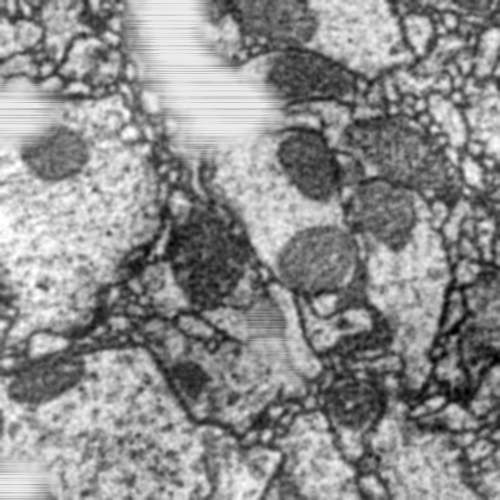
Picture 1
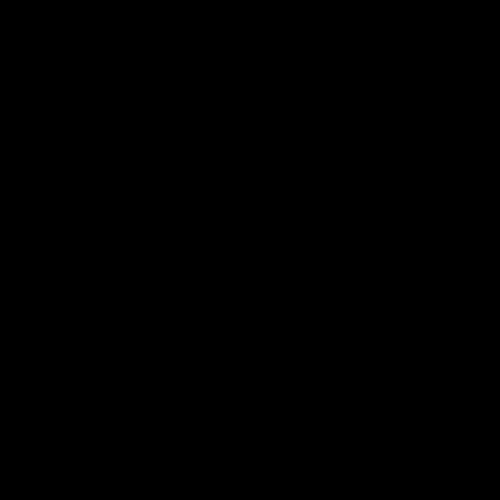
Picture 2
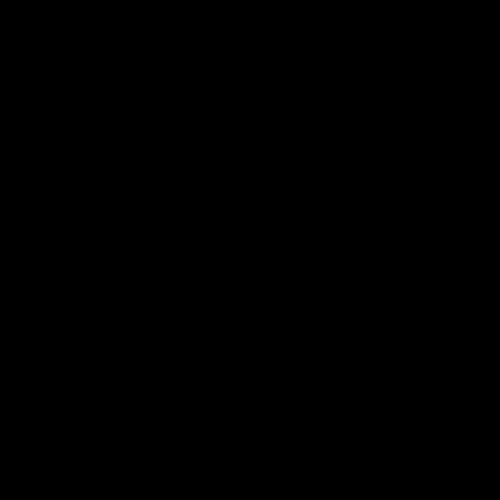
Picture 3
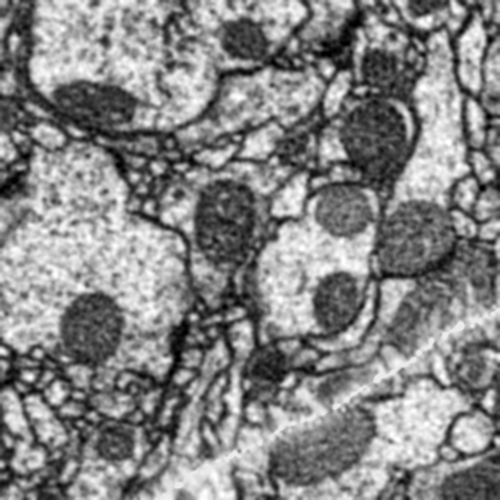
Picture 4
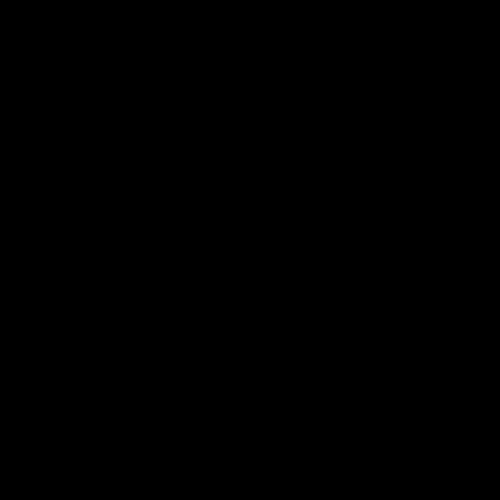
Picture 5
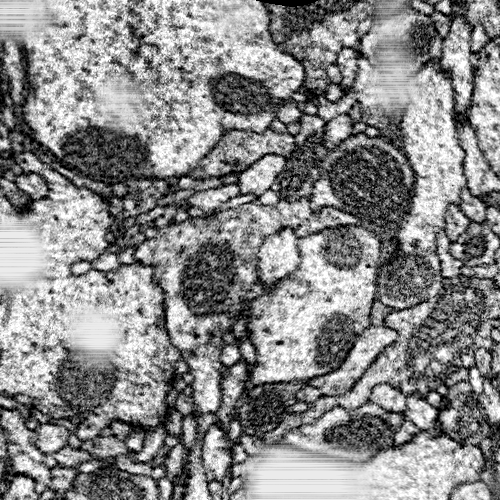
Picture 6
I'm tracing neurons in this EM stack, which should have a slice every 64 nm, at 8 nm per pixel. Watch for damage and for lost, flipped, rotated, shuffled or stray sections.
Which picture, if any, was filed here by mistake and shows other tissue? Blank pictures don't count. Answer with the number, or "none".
none

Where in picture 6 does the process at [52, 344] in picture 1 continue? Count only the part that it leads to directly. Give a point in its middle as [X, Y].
[32, 185]

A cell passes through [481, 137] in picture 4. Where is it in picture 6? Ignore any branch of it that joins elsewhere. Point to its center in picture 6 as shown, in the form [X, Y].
[482, 178]

